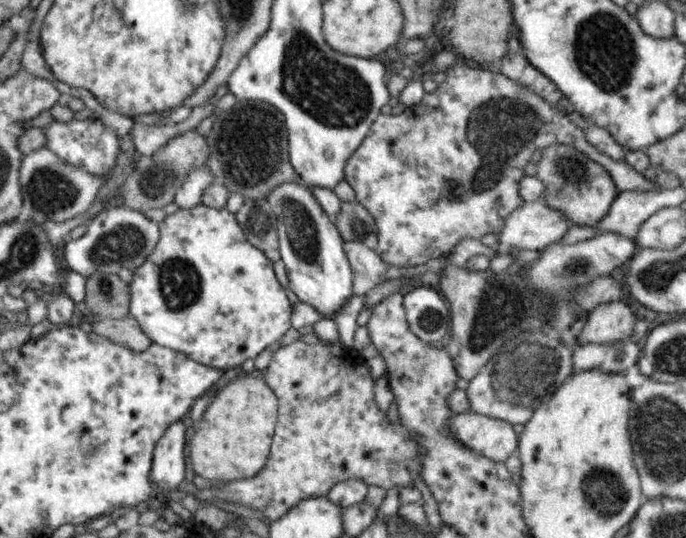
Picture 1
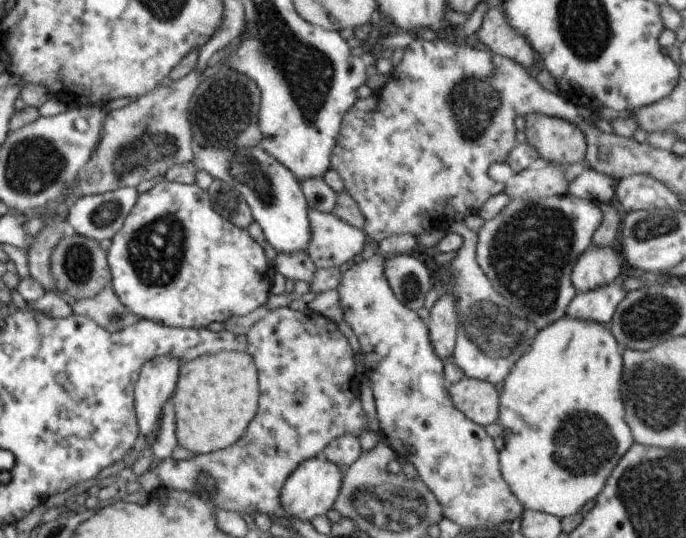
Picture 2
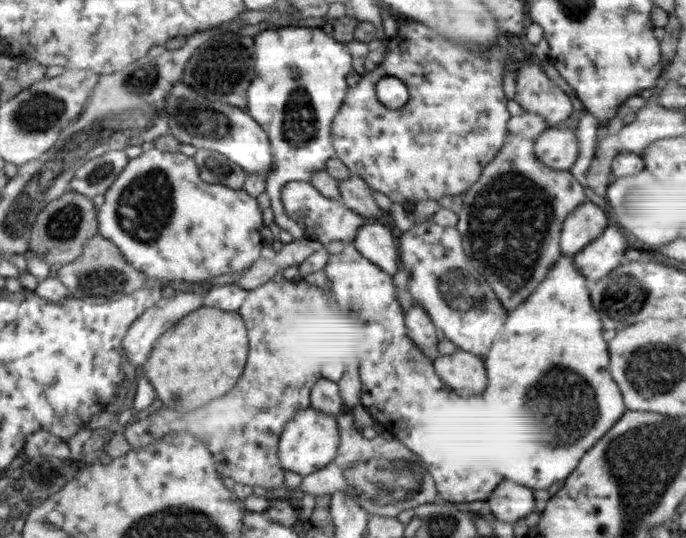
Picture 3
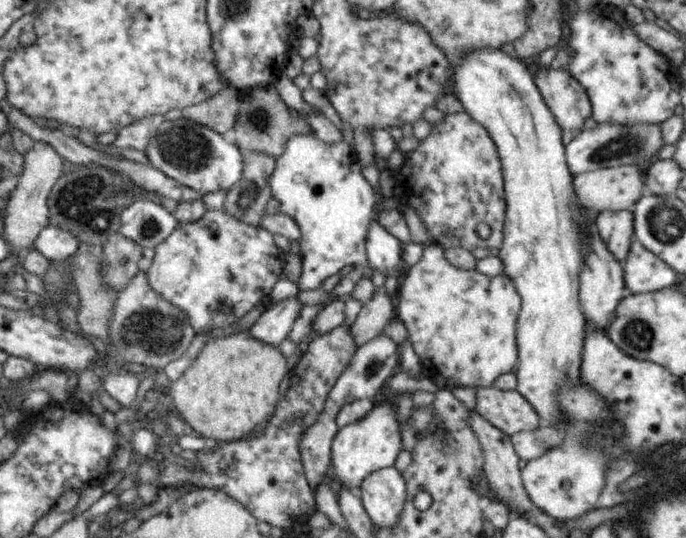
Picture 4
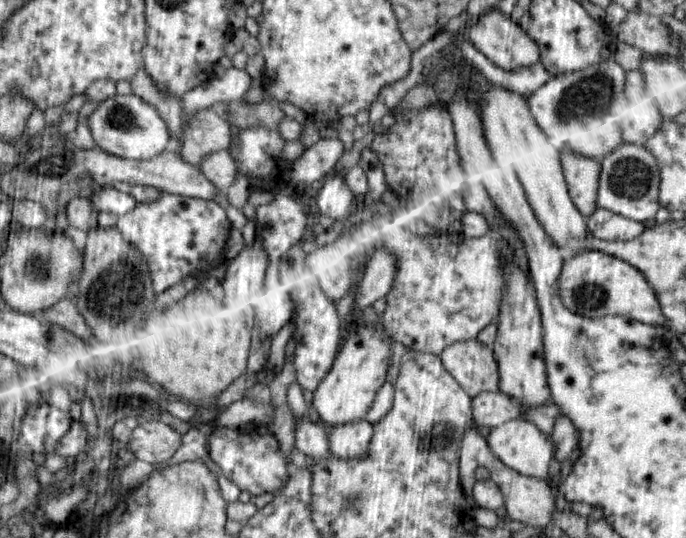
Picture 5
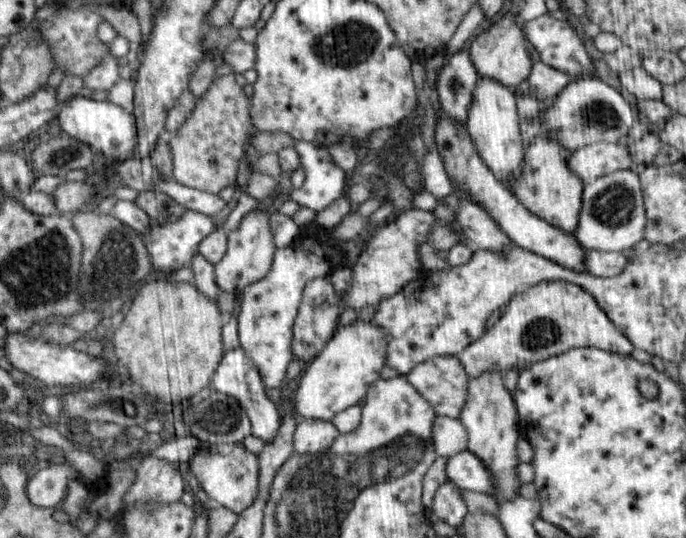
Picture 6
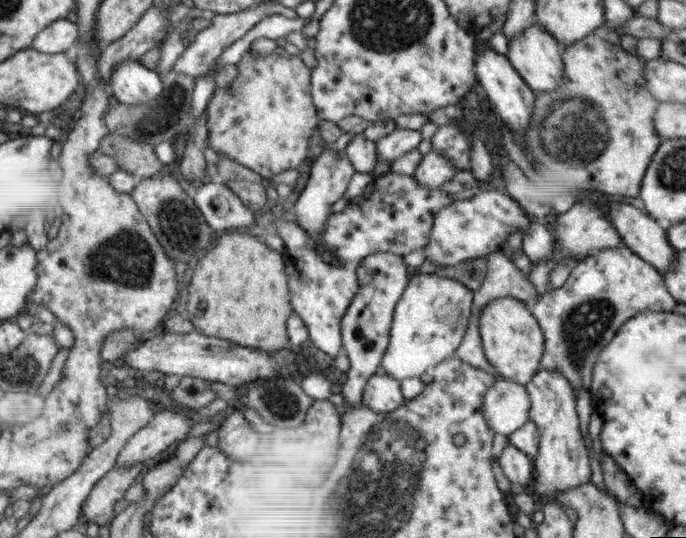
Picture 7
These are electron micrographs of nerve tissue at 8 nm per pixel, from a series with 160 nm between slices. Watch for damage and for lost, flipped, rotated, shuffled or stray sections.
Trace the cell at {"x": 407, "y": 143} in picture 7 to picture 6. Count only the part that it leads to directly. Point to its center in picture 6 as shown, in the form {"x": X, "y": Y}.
{"x": 325, "y": 182}

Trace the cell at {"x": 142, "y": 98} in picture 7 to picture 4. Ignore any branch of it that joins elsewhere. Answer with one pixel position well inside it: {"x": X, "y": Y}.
{"x": 194, "y": 154}

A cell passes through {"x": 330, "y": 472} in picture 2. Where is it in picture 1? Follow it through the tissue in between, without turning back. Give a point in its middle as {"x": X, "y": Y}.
{"x": 307, "y": 537}

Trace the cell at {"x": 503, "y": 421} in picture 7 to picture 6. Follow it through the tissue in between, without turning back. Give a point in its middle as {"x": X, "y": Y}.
{"x": 450, "y": 437}

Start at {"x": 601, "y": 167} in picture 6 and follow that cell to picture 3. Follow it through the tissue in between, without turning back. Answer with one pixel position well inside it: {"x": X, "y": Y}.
{"x": 557, "y": 147}

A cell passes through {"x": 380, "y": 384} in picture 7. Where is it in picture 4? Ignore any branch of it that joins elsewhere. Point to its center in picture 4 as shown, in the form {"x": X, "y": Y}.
{"x": 384, "y": 493}

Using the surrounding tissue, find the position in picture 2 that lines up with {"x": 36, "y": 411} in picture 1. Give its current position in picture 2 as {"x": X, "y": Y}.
{"x": 18, "y": 390}

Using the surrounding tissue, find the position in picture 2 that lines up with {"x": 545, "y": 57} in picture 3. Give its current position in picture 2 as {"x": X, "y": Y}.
{"x": 554, "y": 84}

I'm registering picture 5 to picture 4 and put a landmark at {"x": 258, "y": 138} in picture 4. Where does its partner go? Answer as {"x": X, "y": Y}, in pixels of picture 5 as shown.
{"x": 211, "y": 112}

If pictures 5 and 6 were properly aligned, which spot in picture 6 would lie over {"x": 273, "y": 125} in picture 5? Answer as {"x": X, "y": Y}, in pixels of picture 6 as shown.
{"x": 268, "y": 135}

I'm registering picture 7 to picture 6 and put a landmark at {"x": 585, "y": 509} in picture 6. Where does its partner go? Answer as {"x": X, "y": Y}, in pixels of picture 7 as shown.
{"x": 658, "y": 478}

